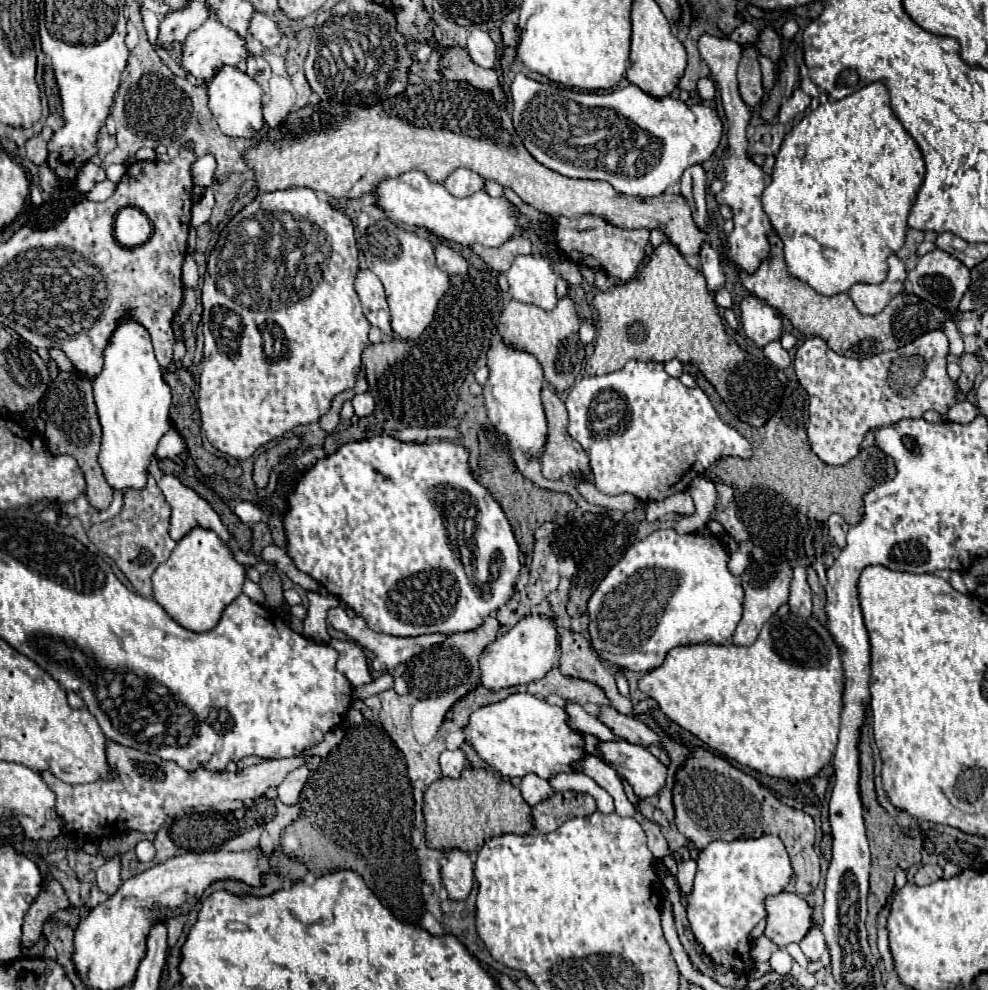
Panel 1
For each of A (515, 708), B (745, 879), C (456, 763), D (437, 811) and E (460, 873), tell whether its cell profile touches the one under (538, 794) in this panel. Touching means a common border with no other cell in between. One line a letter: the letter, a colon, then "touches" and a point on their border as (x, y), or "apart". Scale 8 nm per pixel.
A: touches (535, 774)
B: apart
C: apart
D: touches (523, 797)
E: apart

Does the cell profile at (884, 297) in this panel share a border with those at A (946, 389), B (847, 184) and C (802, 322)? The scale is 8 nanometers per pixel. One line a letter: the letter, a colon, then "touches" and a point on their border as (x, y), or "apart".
A: apart
B: touches (878, 282)
C: touches (872, 314)

